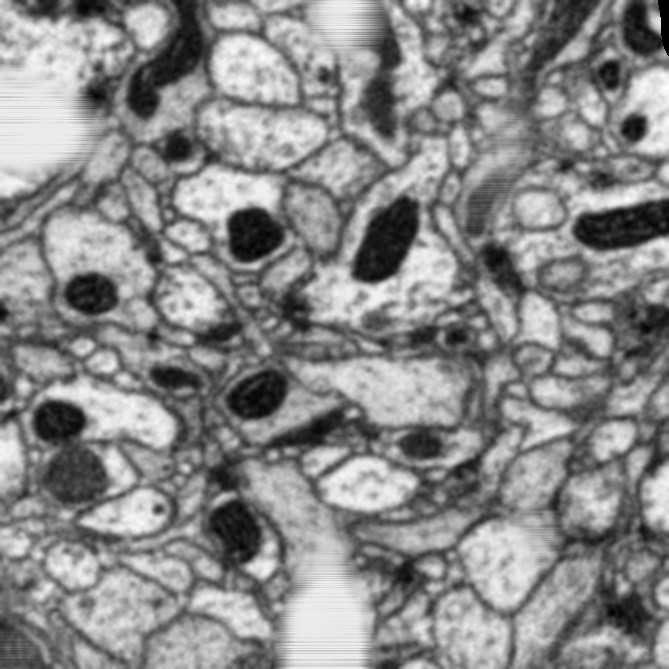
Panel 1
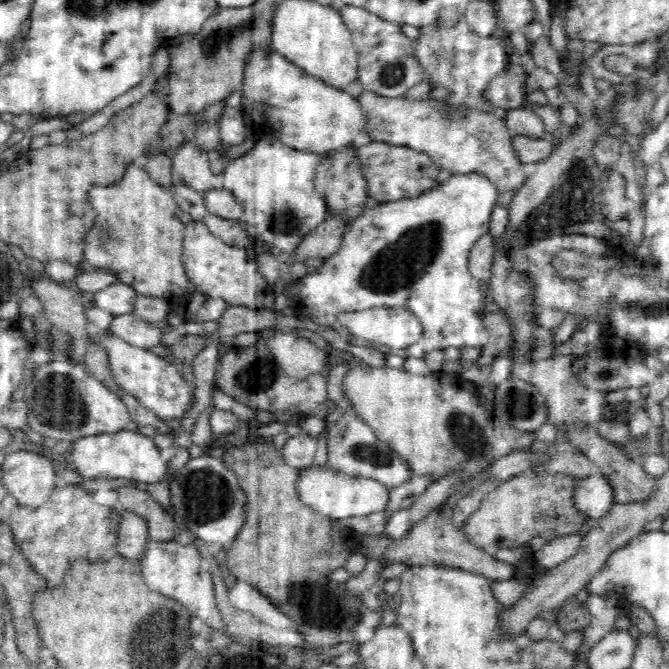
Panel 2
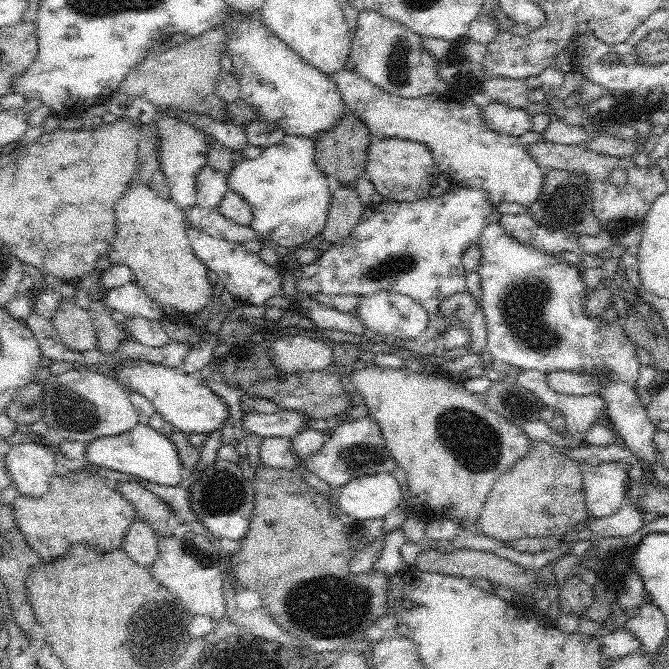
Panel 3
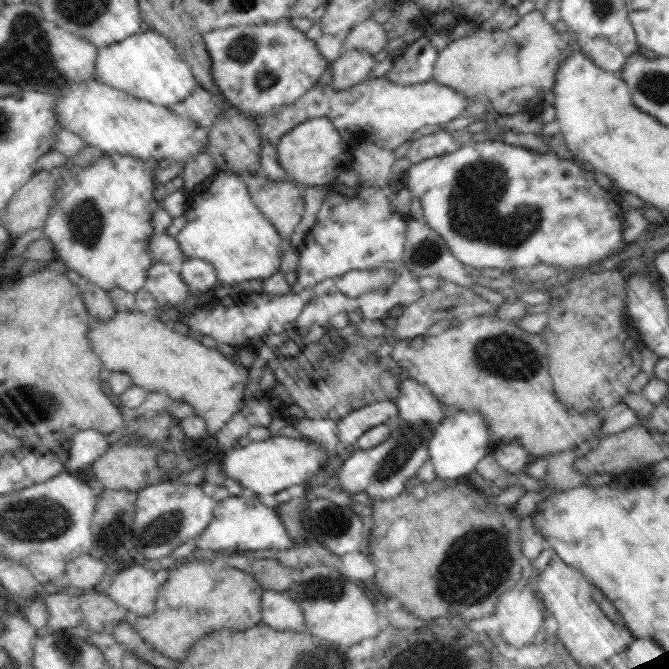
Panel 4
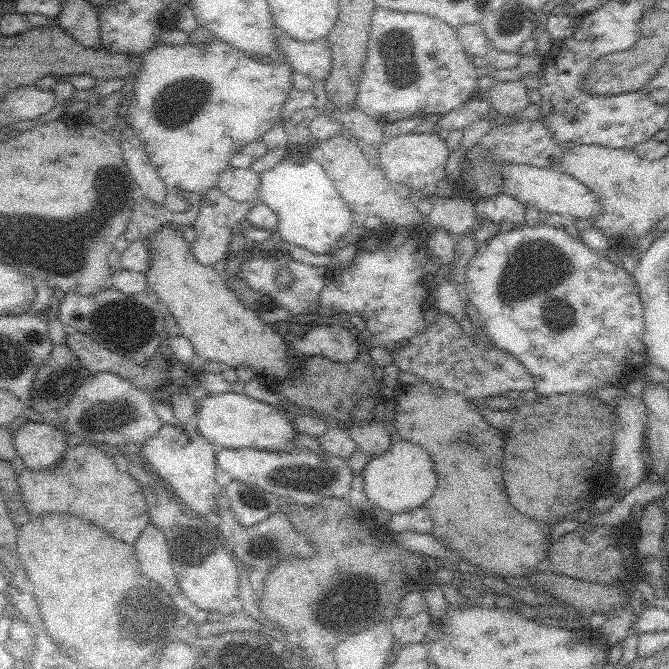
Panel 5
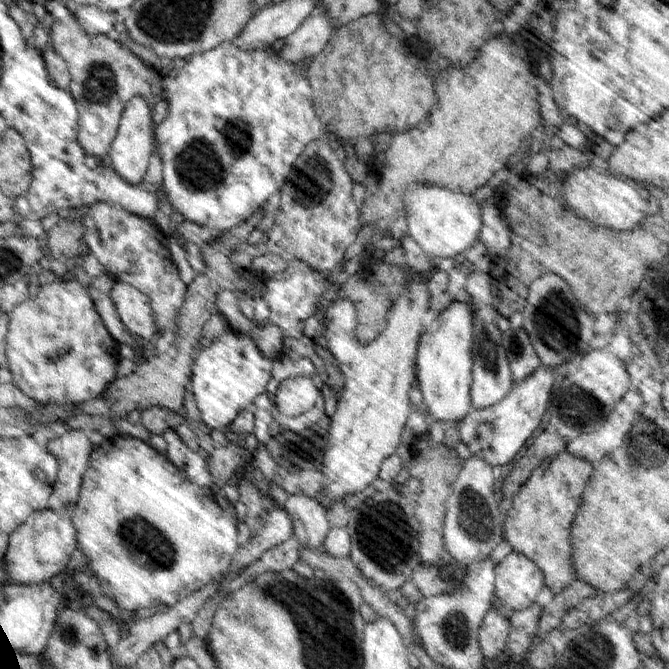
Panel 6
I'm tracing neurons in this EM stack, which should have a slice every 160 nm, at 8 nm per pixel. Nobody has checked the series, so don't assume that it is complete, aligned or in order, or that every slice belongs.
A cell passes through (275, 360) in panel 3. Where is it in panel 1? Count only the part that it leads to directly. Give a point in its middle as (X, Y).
(430, 392)

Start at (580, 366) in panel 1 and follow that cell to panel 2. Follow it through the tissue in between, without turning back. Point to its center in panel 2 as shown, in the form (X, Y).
(570, 405)

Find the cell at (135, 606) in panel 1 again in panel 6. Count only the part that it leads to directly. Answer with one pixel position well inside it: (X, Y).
(538, 525)

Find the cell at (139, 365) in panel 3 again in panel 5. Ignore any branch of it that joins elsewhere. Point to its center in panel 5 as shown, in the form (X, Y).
(227, 420)

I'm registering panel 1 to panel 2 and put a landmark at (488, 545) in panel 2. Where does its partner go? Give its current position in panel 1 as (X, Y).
(537, 499)

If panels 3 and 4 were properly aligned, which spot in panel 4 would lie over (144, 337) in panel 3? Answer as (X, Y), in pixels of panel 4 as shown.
(171, 432)

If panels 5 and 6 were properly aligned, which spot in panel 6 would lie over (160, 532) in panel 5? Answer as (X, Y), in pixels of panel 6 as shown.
(575, 442)

